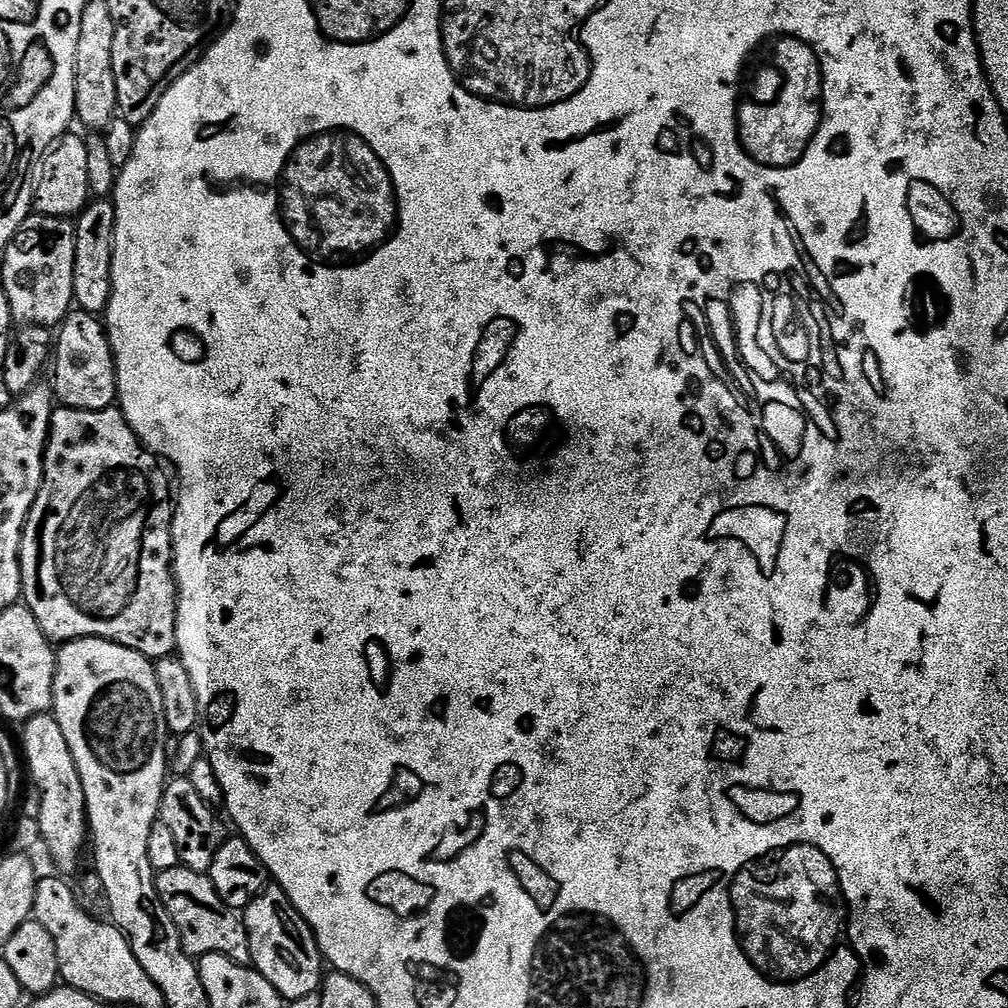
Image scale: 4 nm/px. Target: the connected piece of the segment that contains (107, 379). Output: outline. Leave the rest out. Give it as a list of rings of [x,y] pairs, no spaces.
[[[81,310],[69,311],[68,315],[64,317],[62,323],[59,325],[58,331],[60,333],[56,336],[56,369],[53,370],[52,376],[56,379],[54,383],[54,396],[63,407],[77,408],[78,410],[102,410],[103,408],[113,407],[117,403],[118,397],[116,395],[116,363],[114,362],[114,354],[112,347],[108,341],[108,330],[105,321],[99,315],[94,313],[83,312]]]

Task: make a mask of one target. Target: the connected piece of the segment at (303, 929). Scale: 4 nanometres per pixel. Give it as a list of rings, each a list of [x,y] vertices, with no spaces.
[[[278,886],[264,888],[262,894],[258,894],[258,898],[254,898],[254,902],[243,909],[242,919],[250,942],[251,967],[260,972],[262,978],[266,978],[270,986],[274,986],[274,990],[278,990],[285,1002],[319,993],[326,975],[325,961],[316,945],[312,928],[285,892]]]

